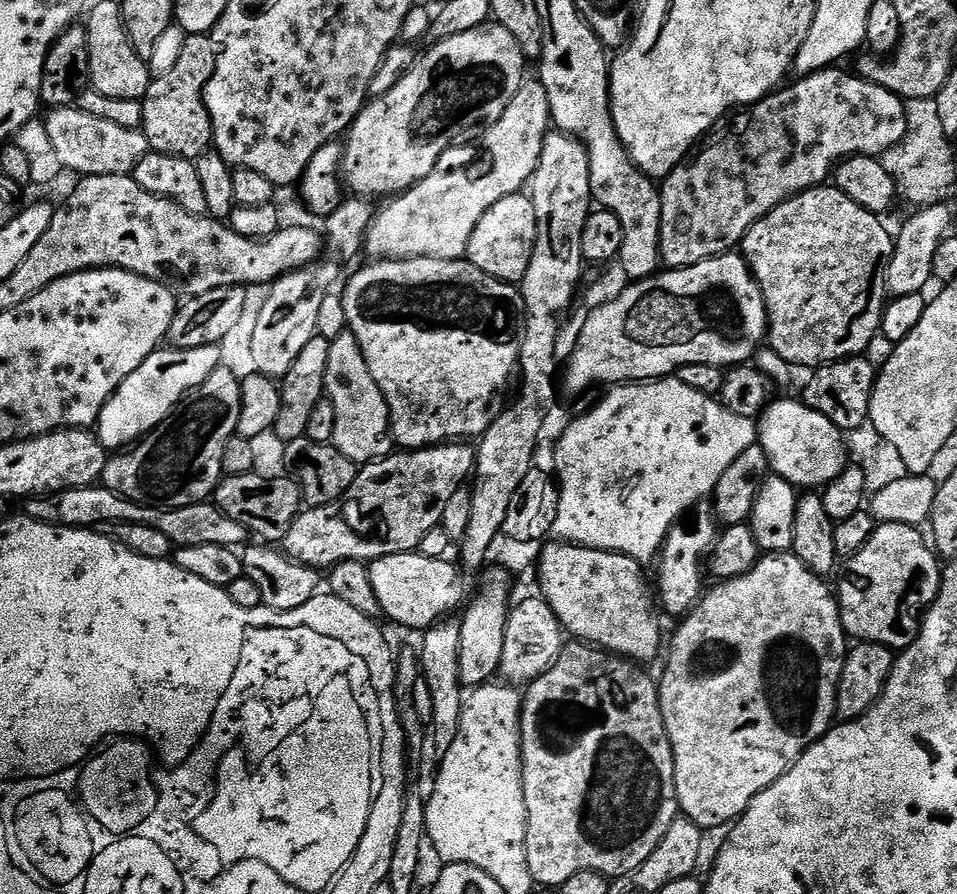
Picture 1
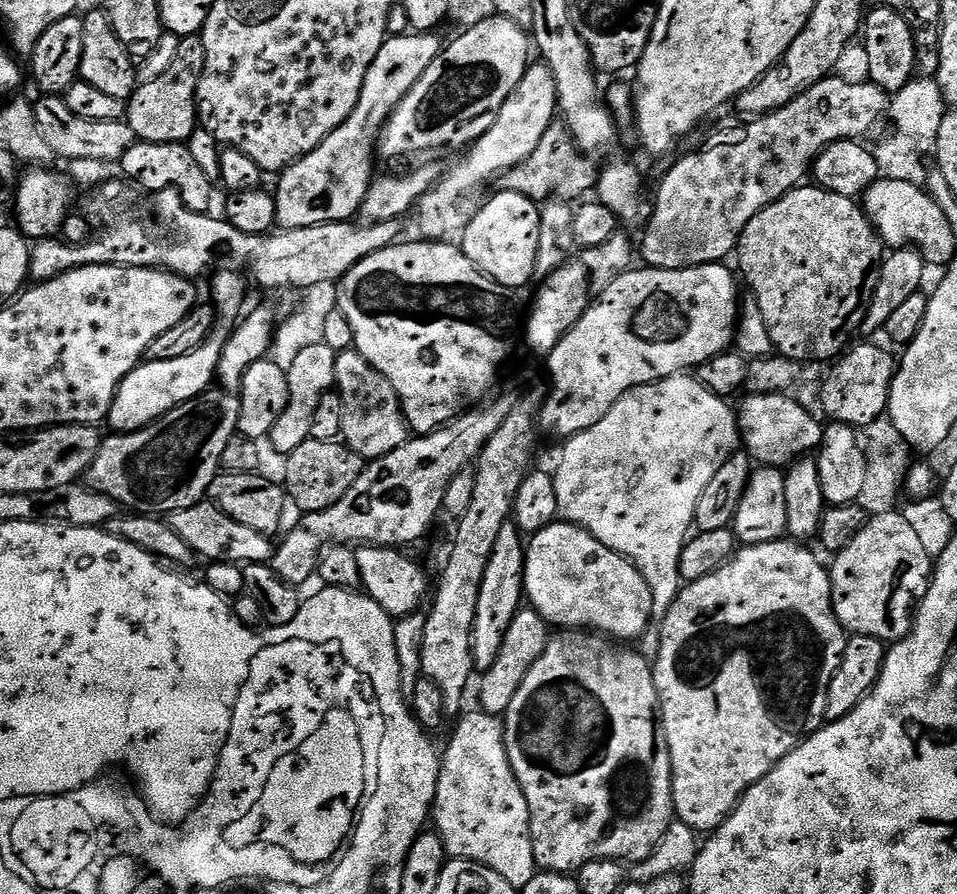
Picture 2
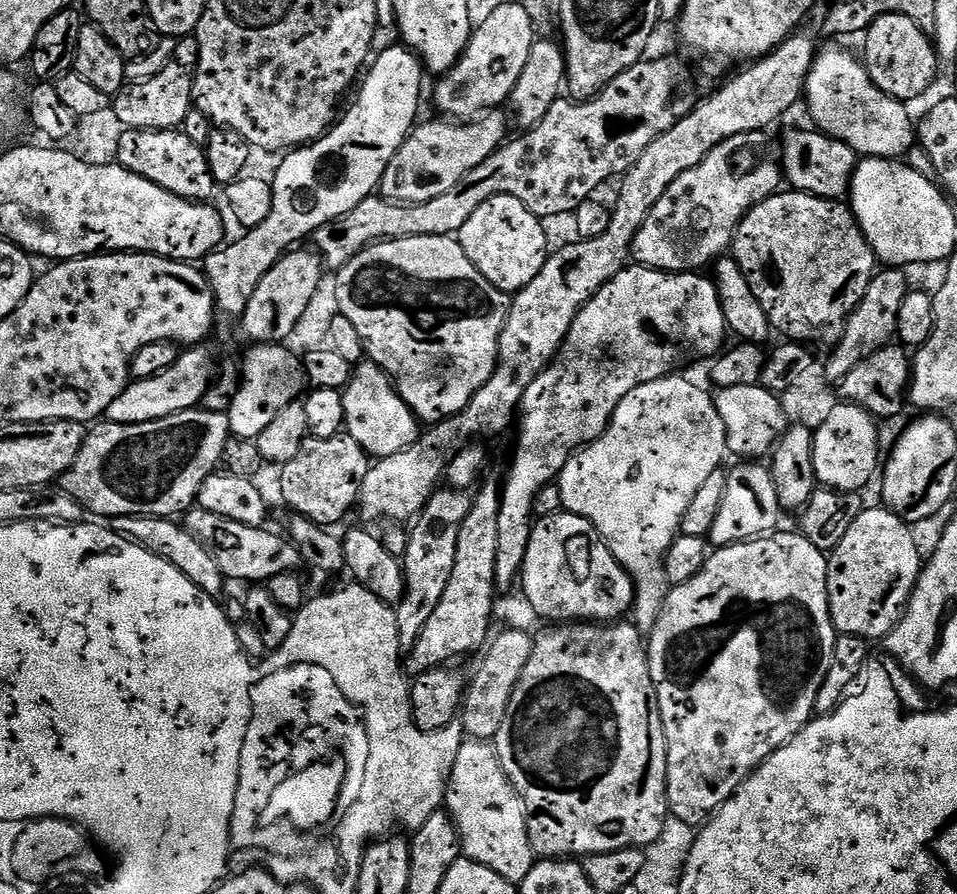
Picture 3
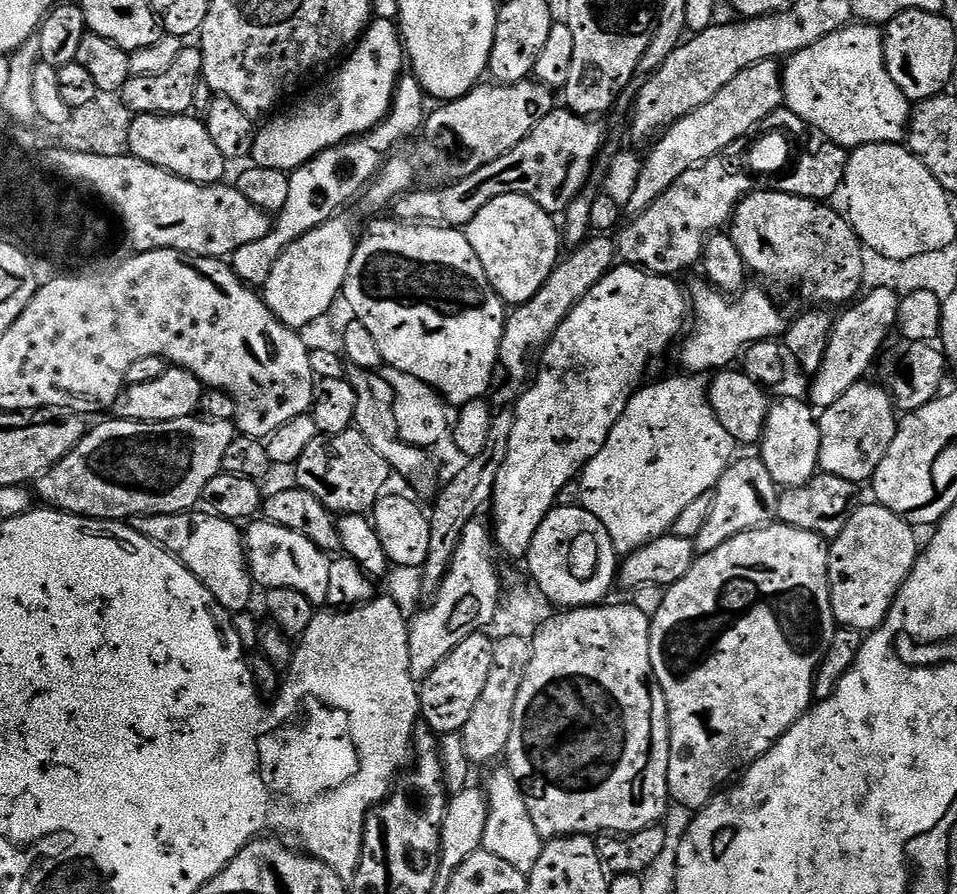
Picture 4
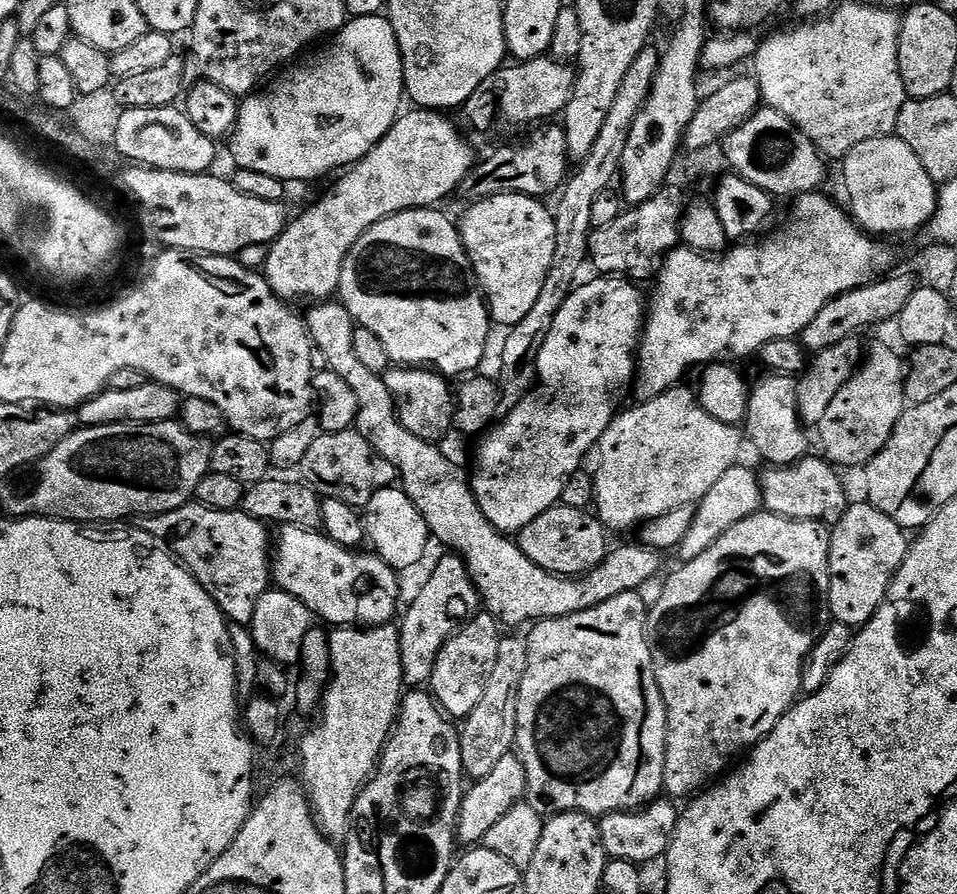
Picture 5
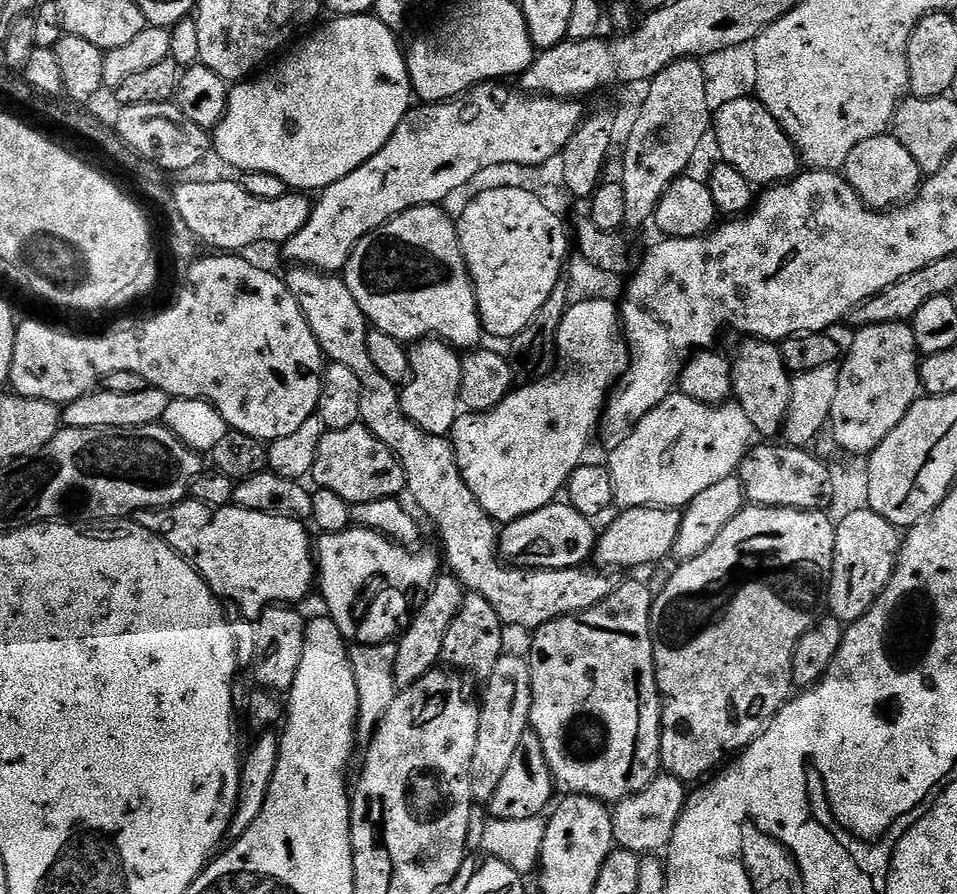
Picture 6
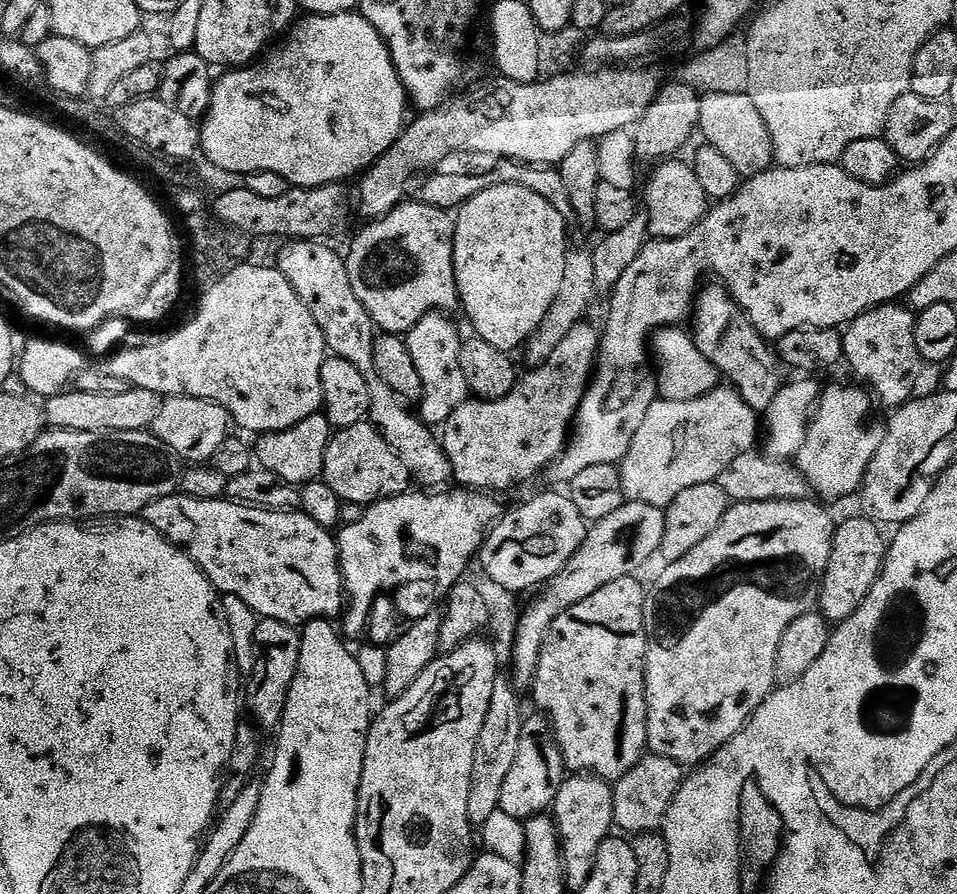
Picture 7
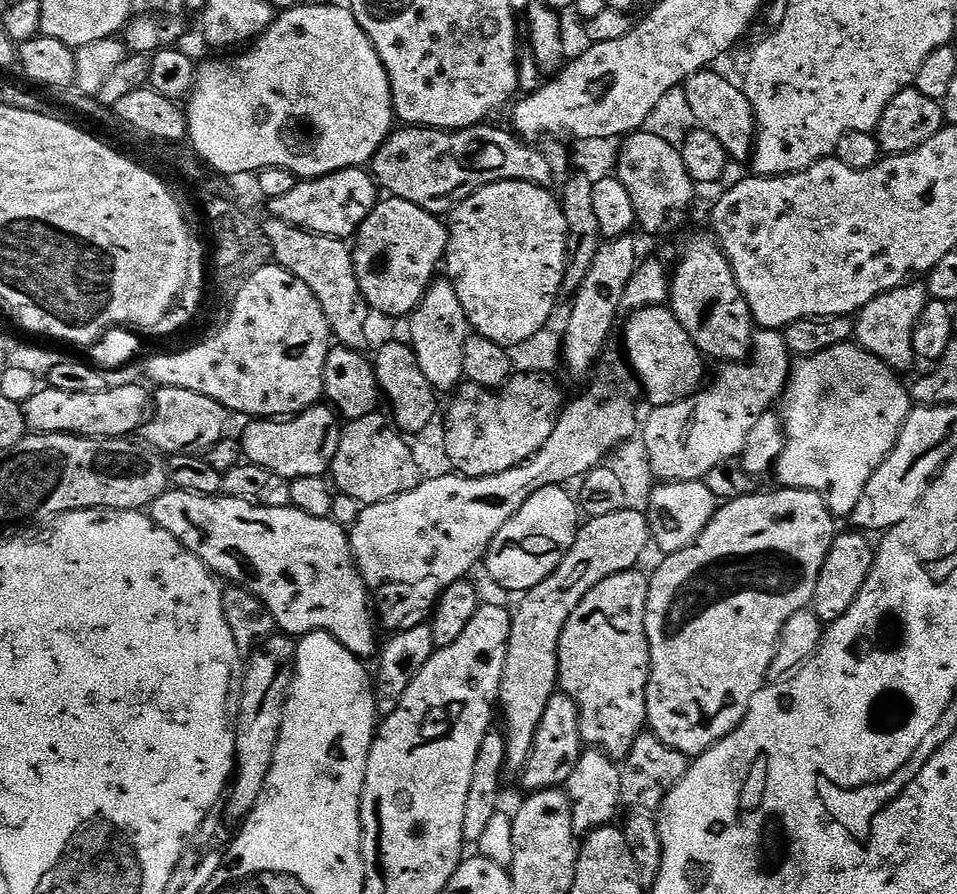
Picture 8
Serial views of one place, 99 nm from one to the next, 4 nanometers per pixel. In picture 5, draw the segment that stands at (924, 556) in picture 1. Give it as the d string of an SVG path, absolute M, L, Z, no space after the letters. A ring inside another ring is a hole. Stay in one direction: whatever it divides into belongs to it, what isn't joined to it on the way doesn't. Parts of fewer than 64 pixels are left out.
M867 502L853 503L831 529L828 569L830 570L830 610L838 624L863 626L886 598L896 571L910 547L905 529Z

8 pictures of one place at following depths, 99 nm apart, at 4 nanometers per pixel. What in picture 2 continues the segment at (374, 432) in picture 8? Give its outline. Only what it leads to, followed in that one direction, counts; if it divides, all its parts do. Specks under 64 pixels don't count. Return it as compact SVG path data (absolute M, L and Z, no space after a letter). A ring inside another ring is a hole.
M309 438L298 446L298 450L287 453L284 464L283 487L286 489L286 496L300 507L301 513L317 512L334 506L358 482L358 478L364 473L366 461L358 455L353 448L343 442L331 440L322 442Z

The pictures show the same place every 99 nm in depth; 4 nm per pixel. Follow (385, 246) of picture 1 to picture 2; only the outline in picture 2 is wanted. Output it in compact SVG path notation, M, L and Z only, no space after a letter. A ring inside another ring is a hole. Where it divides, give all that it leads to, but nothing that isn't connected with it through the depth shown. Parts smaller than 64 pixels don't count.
M543 62L529 63L528 69L522 74L518 86L506 98L506 102L494 114L488 130L481 134L475 144L467 149L468 157L457 168L443 173L440 183L430 189L417 203L414 209L416 224L420 227L419 235L433 242L443 241L452 231L463 225L466 220L464 208L459 202L463 196L471 194L475 188L483 186L487 180L495 181L518 166L534 152L538 142L542 142L542 134L557 119L558 101L556 99L556 83L554 74Z

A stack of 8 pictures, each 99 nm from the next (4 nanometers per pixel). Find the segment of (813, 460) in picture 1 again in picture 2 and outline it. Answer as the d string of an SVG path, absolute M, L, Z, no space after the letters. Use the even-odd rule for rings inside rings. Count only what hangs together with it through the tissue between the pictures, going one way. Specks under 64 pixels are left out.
M745 395L744 405L738 408L738 423L742 444L757 465L783 469L793 462L815 453L824 442L825 425L819 424L791 395Z

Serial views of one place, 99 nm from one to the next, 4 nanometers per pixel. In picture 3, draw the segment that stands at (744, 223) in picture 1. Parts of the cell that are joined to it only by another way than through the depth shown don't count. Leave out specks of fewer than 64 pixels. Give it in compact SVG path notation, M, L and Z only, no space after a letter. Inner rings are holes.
M749 134L726 138L698 166L670 182L670 190L658 198L632 243L631 259L639 267L699 273L707 264L715 265L731 249L732 239L747 212L782 188L781 165L772 160L756 164L756 152L750 141Z

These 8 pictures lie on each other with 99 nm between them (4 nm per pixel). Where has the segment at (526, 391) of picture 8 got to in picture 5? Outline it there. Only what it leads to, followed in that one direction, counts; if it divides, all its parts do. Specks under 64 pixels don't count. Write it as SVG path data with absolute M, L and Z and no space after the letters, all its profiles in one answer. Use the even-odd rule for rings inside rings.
M600 276L595 279L590 281L589 284L582 285L583 283L581 283L579 286L573 287L571 294L566 298L566 302L562 302L562 310L558 310L558 314L554 318L554 326L550 326L550 335L546 337L546 346L542 346L542 357L546 358L546 366L541 367L540 378L535 390L509 416L501 419L479 441L479 444L481 444L480 453L476 456L476 473L471 473L470 483L472 492L476 495L476 504L482 510L482 514L486 514L486 518L496 527L498 532L518 534L526 526L530 526L536 518L546 514L561 503L564 487L566 487L573 475L581 471L582 464L580 463L587 458L588 451L592 447L595 449L599 445L600 439L603 438L606 430L612 425L612 421L616 419L621 411L622 405L620 403L623 402L624 395L630 392L633 387L638 367L640 342L646 325L645 293L643 296L640 293L641 285L628 278Z

